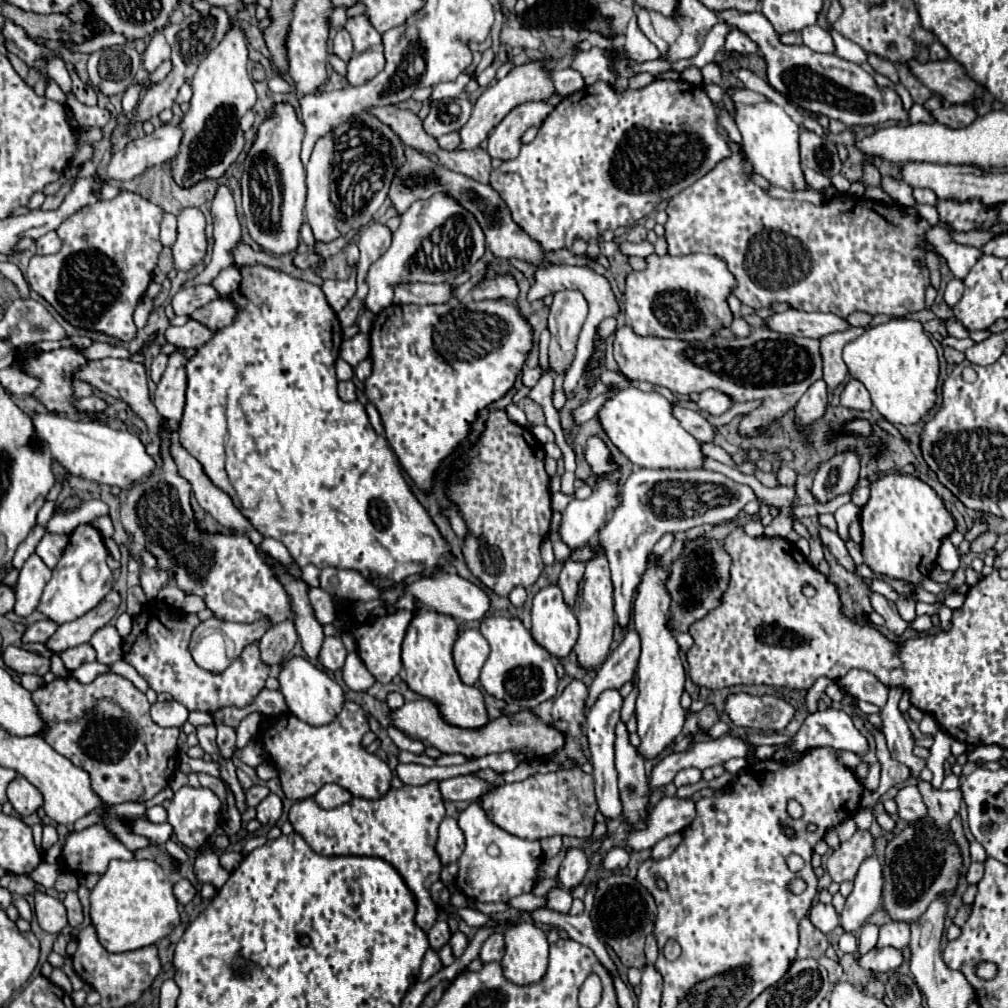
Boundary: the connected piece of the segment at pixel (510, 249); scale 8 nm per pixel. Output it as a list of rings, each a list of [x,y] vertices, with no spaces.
[[[405,148],[405,162],[403,166],[395,172],[393,176],[393,182],[389,186],[389,194],[387,198],[391,200],[393,208],[397,210],[397,214],[403,214],[407,212],[407,208],[417,202],[417,200],[427,200],[431,198],[433,194],[447,194],[449,198],[457,200],[465,210],[469,210],[475,220],[479,222],[481,230],[485,232],[485,242],[487,242],[487,248],[497,256],[497,258],[505,258],[505,260],[511,260],[511,258],[517,258],[517,260],[523,260],[523,262],[529,262],[533,266],[539,266],[543,262],[547,264],[575,264],[575,266],[587,266],[589,262],[595,262],[595,264],[601,264],[603,268],[608,269],[610,264],[608,259],[599,254],[597,258],[589,258],[587,254],[583,256],[575,256],[569,248],[559,248],[559,250],[551,250],[551,252],[545,252],[541,248],[541,244],[537,240],[533,240],[525,230],[521,230],[513,218],[511,218],[511,212],[509,208],[505,206],[505,202],[501,200],[501,196],[489,186],[489,184],[483,184],[483,182],[477,182],[465,174],[459,174],[459,172],[453,172],[437,162],[431,162],[425,154],[421,154],[419,150],[415,148]]]

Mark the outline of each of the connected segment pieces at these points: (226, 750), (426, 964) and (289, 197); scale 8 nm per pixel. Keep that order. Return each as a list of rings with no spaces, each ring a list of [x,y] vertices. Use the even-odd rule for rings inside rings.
[[[215,724],[215,728],[217,728],[217,746],[219,746],[221,754],[231,758],[233,748],[235,748],[235,730],[225,724]]]
[[[429,948],[429,950],[425,952],[425,958],[423,958],[423,966],[421,966],[421,976],[419,976],[419,980],[421,980],[421,982],[429,980],[429,978],[431,978],[433,974],[437,974],[441,968],[443,968],[443,966],[441,966],[439,954]]]
[[[289,104],[275,106],[275,116],[265,120],[257,130],[257,140],[245,158],[245,172],[241,178],[243,188],[243,214],[251,238],[267,254],[293,254],[299,246],[299,230],[305,222],[305,168],[299,158],[303,140],[303,126]]]

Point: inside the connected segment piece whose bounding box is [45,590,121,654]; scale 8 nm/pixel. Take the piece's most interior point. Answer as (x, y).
(74, 633)

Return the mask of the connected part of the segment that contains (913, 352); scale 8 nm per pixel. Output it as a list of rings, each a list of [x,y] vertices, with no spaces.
[[[891,320],[863,332],[843,348],[849,374],[863,382],[877,412],[891,424],[917,424],[937,400],[937,350],[917,320]]]

